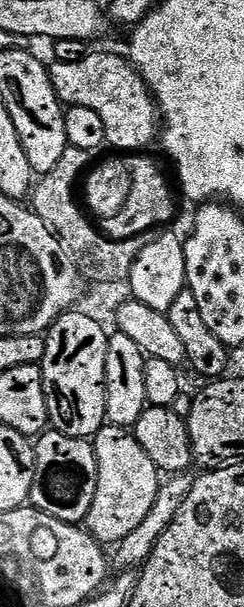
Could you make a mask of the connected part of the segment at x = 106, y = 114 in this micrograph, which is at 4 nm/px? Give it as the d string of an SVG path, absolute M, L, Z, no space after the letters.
M89 52L78 62L54 61L49 66L49 75L55 92L66 107L92 108L103 116L107 124L109 146L117 152L141 152L153 142L157 134L159 106L146 81L128 57L117 54L95 54Z

